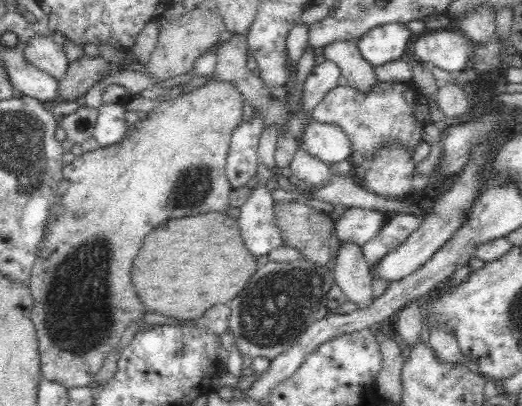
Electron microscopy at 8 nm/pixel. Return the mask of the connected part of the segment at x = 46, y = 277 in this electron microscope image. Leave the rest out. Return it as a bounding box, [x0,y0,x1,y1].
[29,80,244,390]

